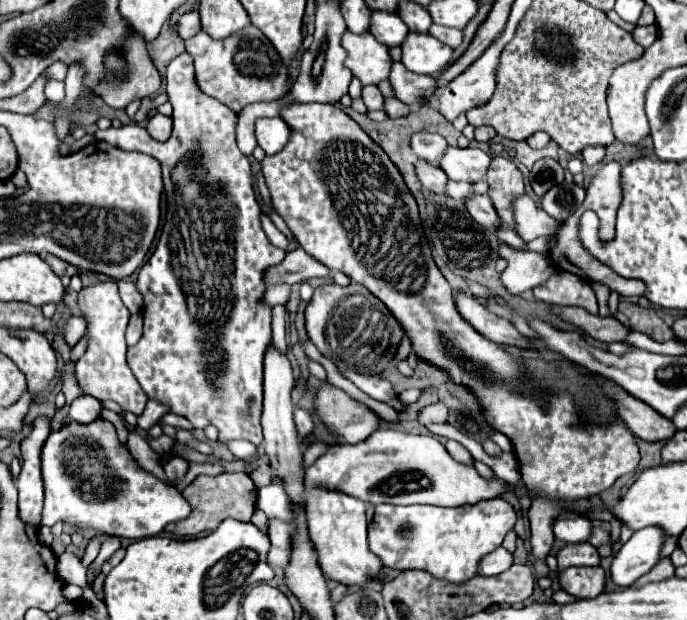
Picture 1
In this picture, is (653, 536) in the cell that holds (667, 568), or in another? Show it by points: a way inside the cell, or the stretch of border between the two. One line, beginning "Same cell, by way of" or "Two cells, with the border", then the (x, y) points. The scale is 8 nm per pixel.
Two cells, with the border (633, 586), (635, 581), (649, 573), (661, 559)

